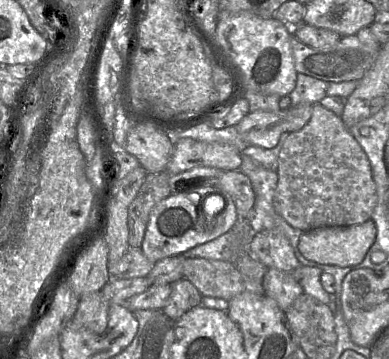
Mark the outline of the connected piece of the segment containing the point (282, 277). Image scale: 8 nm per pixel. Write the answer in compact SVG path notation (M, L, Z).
M275 268L267 269L262 284L264 294L274 299L284 312L304 292L297 279Z

